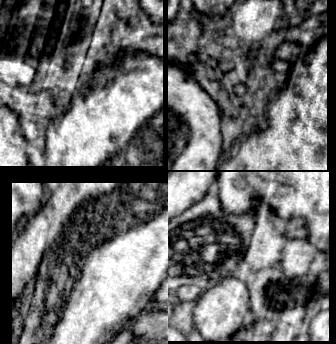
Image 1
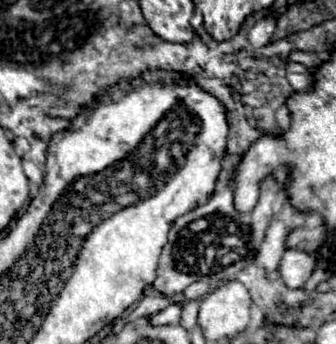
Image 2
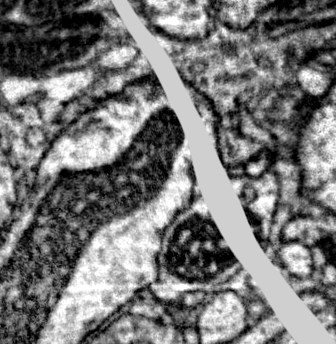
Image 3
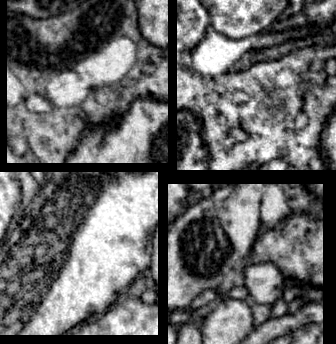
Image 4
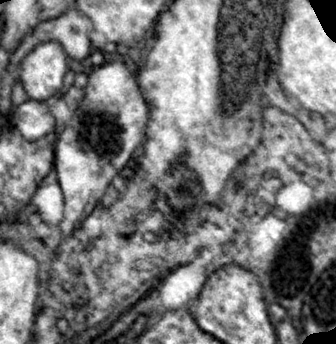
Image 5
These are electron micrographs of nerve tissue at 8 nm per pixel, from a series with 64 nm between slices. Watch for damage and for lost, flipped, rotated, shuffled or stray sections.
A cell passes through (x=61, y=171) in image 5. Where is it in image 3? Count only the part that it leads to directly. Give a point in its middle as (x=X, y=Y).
(x=199, y=251)

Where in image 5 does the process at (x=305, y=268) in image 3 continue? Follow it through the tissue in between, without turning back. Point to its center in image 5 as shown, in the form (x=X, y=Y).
(x=32, y=119)

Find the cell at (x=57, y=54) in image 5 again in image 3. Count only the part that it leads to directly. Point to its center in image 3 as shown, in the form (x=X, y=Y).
(x=224, y=319)

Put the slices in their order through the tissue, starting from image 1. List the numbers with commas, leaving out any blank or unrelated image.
1, 2, 3, 4, 5

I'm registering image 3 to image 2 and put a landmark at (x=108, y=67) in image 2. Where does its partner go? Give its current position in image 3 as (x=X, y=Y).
(x=104, y=68)

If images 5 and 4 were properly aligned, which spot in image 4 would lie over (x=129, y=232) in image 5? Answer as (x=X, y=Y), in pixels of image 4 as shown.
(x=237, y=130)

